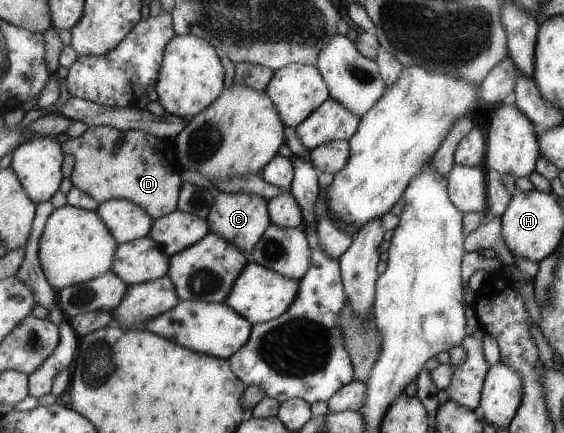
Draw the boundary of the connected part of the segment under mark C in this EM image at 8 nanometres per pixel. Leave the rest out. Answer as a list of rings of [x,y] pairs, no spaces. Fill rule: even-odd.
[[[219,192],[214,198],[214,204],[208,216],[205,218],[208,223],[208,232],[212,232],[226,242],[240,247],[244,254],[249,257],[250,252],[255,249],[256,242],[263,236],[264,230],[271,224],[270,215],[267,213],[267,200],[256,196],[256,194],[234,194]]]

